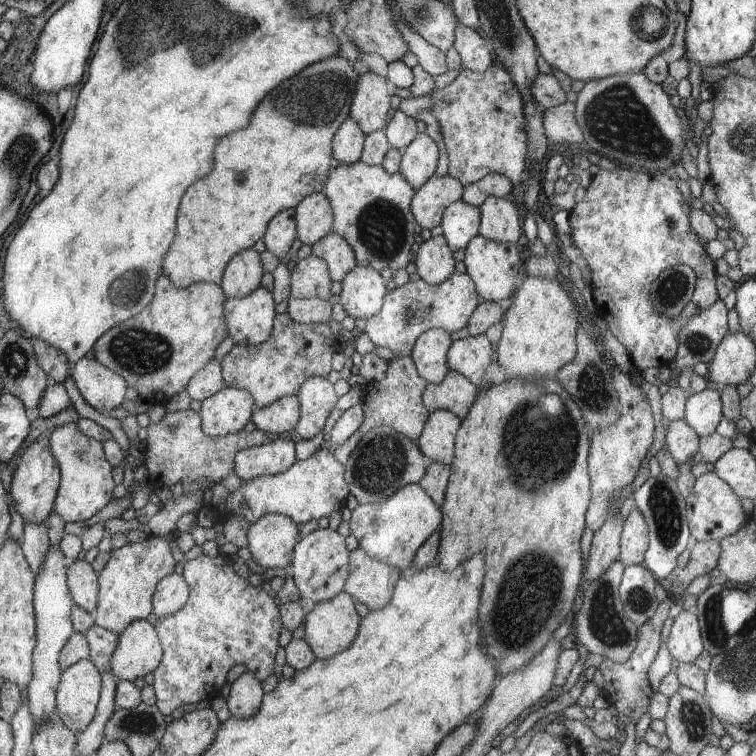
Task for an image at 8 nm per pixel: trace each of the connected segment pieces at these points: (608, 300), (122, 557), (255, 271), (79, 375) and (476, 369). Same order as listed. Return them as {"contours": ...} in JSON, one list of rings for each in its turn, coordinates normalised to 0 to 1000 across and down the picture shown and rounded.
{"contours":[[[[817,217],[812,224],[791,224],[780,246],[775,249],[772,265],[767,265],[754,279],[755,313],[775,343],[783,361],[782,380],[776,389],[788,415],[804,425],[804,434],[825,456],[836,472],[837,481],[849,484],[868,483],[881,487],[897,470],[898,438],[905,426],[897,422],[886,425],[872,418],[864,407],[861,378],[884,354],[894,351],[910,352],[921,365],[918,392],[906,417],[919,418],[942,406],[950,398],[947,373],[944,373],[944,347],[937,341],[934,331],[923,320],[921,310],[913,302],[910,280],[913,275],[905,267],[905,259],[894,249],[894,241],[876,226],[833,225],[833,221]]],[[[196,709],[190,717],[168,718],[147,728],[138,753],[131,758],[131,798],[126,827],[161,837],[175,823],[193,819],[202,811],[202,787],[209,770],[230,758],[226,725],[216,710]]],[[[331,328],[319,332],[306,344],[295,361],[295,374],[290,378],[300,396],[317,396],[329,392],[345,378],[347,362],[349,354],[344,347],[344,336]]],[[[111,472],[95,487],[95,503],[101,508],[101,515],[106,519],[110,529],[122,537],[128,546],[138,549],[148,549],[151,540],[156,541],[165,530],[164,521],[167,521],[167,505],[164,500],[159,499],[156,493],[148,492],[140,483],[131,481],[130,478],[119,476]]],[[[643,443],[620,444],[612,450],[603,450],[593,466],[593,483],[598,489],[614,495],[628,508],[638,505],[643,484],[648,481],[651,455]]]]}

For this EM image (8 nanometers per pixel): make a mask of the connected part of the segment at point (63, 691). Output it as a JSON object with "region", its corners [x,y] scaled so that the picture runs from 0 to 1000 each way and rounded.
{"region":[[[110,872],[83,886],[73,919],[74,944],[94,968],[115,967],[127,947],[134,918],[134,892],[130,881]]]}

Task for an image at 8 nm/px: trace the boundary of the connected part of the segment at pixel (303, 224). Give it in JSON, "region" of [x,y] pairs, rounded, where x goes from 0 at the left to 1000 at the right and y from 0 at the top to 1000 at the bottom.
{"region":[[[429,257],[409,258],[390,274],[397,286],[397,319],[413,327],[422,321],[442,302],[442,278],[438,266]]]}

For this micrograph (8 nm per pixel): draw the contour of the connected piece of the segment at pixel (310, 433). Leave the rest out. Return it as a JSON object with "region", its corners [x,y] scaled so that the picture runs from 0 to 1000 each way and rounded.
{"region":[[[413,499],[397,513],[393,525],[399,536],[399,553],[390,567],[399,581],[413,581],[431,561],[434,548],[447,526],[442,511],[433,501]]]}

